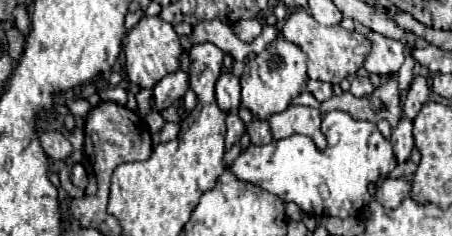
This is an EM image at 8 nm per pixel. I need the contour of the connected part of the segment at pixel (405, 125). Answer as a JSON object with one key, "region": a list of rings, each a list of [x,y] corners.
{"region":[[[403,116],[399,120],[399,124],[397,124],[397,128],[391,134],[391,144],[393,144],[393,152],[395,152],[397,162],[407,160],[409,154],[411,154],[411,150],[413,150],[413,146],[415,146],[411,130],[413,130],[413,120],[409,120],[409,118]]]}

